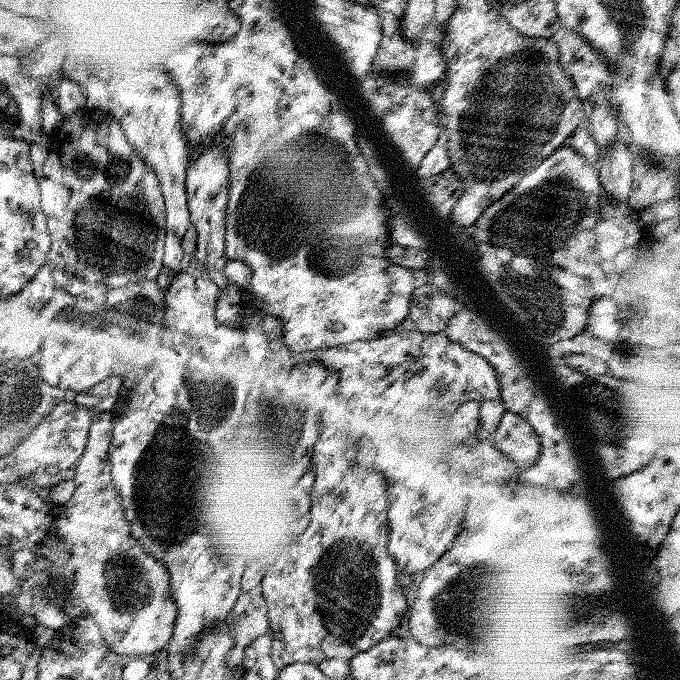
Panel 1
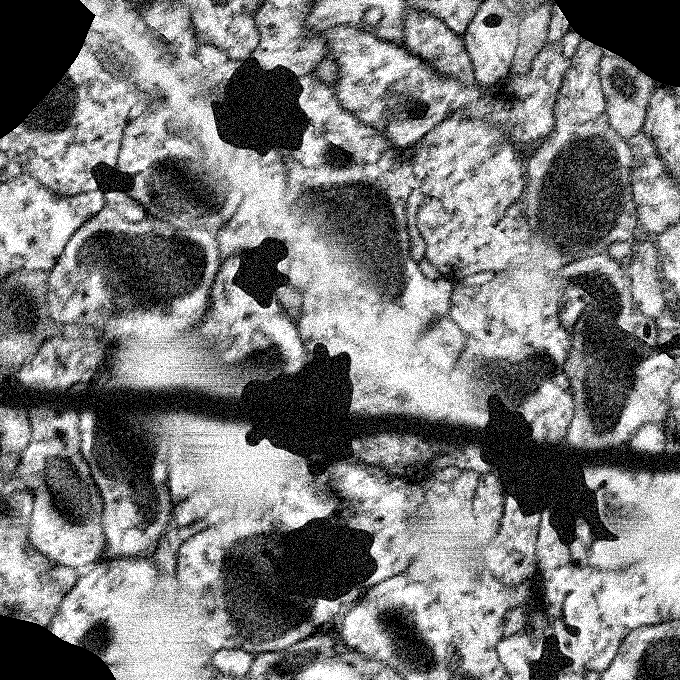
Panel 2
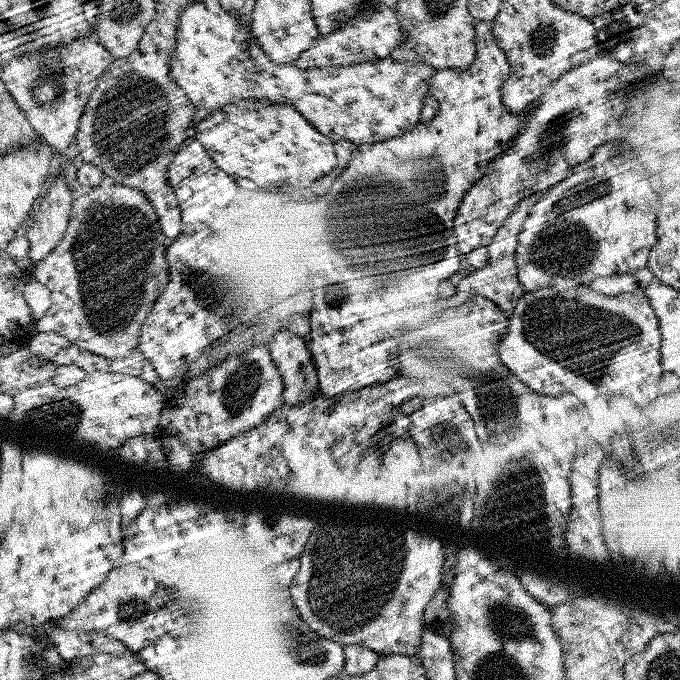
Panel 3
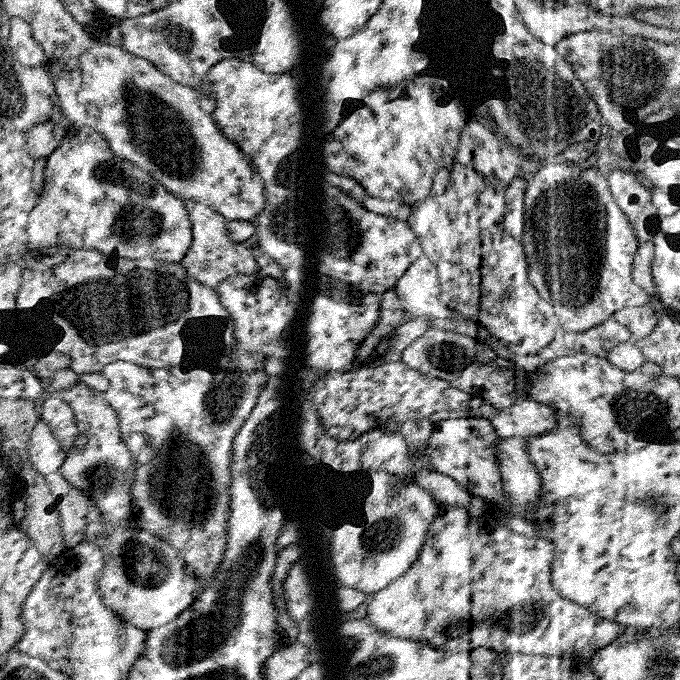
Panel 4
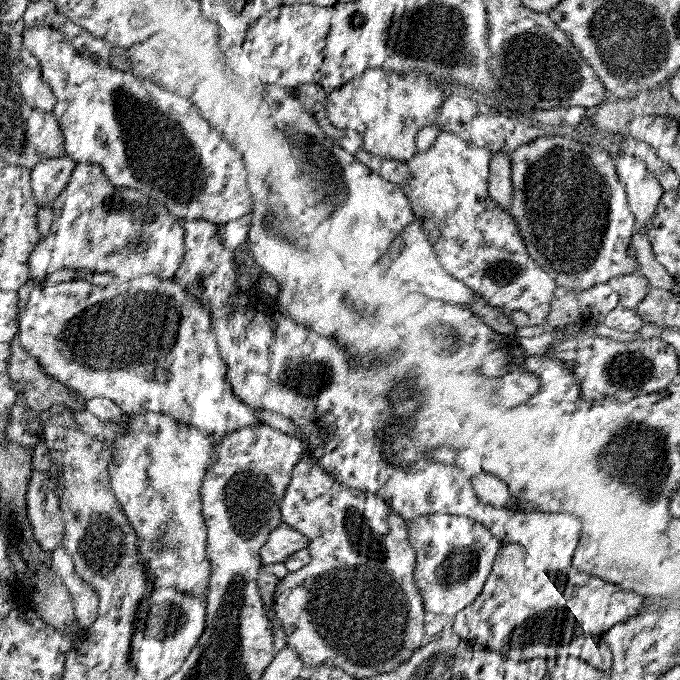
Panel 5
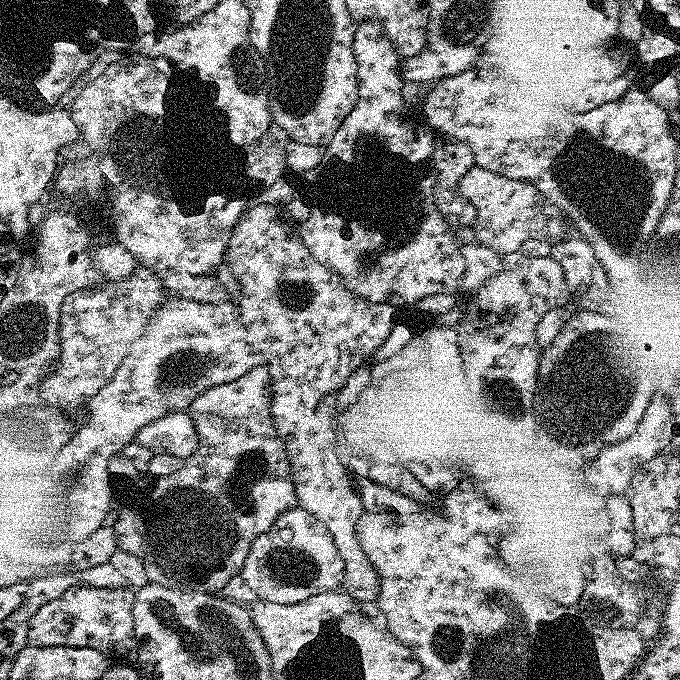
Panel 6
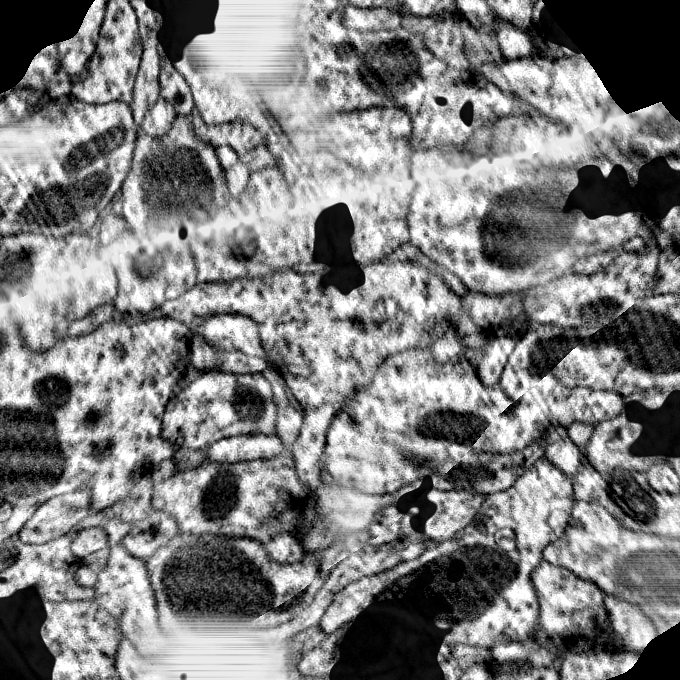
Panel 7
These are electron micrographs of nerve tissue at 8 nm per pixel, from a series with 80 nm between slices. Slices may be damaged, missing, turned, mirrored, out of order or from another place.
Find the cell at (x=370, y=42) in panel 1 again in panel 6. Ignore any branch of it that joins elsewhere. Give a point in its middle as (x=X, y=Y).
(x=594, y=77)

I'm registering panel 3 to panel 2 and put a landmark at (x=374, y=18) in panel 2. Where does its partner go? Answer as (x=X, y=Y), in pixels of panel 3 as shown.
(x=418, y=45)

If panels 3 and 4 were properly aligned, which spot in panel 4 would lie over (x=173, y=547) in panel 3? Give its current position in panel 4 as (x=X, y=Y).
(x=487, y=567)

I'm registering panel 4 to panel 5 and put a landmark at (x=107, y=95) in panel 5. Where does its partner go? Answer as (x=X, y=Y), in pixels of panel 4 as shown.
(x=103, y=64)

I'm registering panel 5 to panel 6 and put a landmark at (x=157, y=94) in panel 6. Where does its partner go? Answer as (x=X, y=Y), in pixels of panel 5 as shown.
(x=79, y=290)

